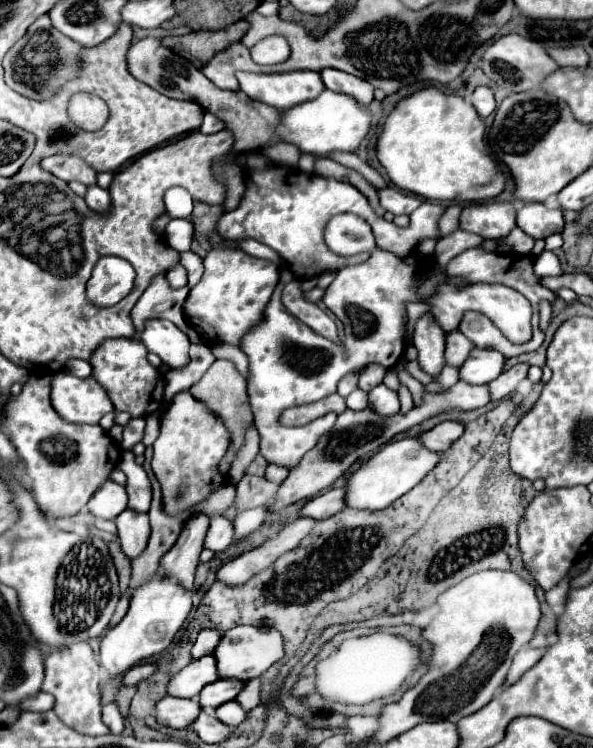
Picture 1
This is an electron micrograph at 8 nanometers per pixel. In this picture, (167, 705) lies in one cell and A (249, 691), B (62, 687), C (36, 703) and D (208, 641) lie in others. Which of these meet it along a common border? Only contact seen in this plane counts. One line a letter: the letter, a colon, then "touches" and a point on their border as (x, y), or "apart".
A: apart
B: apart
C: apart
D: apart

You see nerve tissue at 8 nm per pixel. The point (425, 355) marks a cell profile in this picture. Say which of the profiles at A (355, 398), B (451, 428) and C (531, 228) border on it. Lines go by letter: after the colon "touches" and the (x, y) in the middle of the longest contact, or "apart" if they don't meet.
A: apart
B: apart
C: apart

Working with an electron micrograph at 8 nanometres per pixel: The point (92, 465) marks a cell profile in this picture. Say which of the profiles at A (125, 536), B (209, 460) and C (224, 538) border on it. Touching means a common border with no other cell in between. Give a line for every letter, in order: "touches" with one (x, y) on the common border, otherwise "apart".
A: apart
B: apart
C: apart

